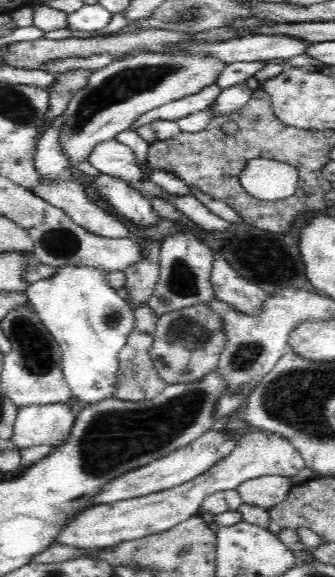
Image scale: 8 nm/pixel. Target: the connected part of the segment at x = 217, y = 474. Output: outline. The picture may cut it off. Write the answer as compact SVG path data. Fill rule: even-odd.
M257 429L243 436L227 457L221 458L192 481L134 499L91 506L59 533L59 536L54 539L54 544L83 550L101 550L124 541L162 533L196 516L203 501L217 491L237 490L246 480L263 477L263 475L282 475L292 478L305 466L301 452L293 446L289 438L279 433Z

